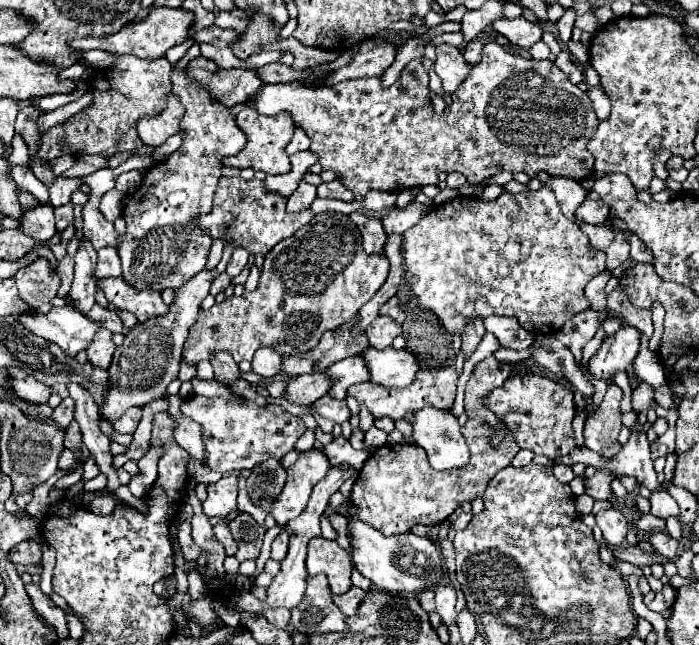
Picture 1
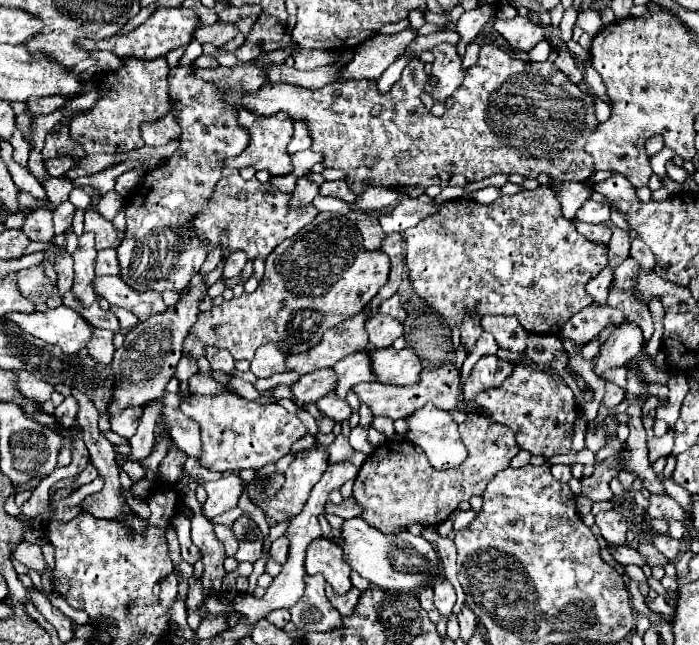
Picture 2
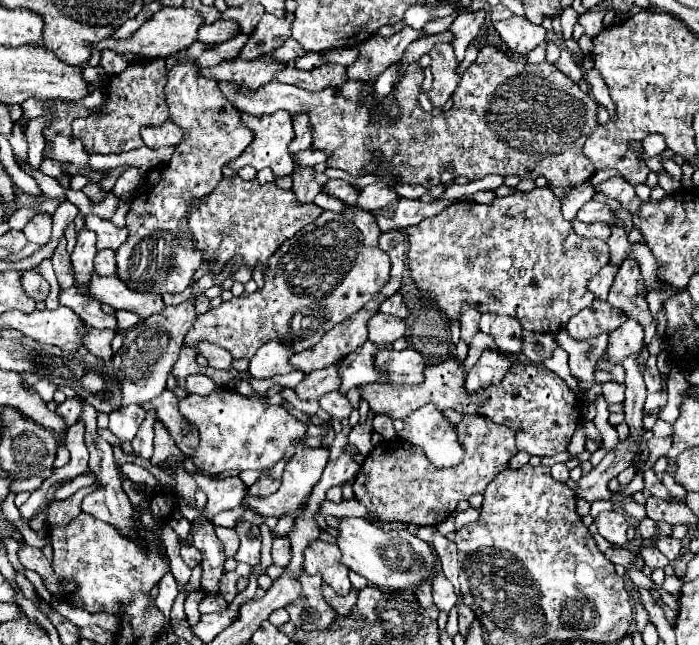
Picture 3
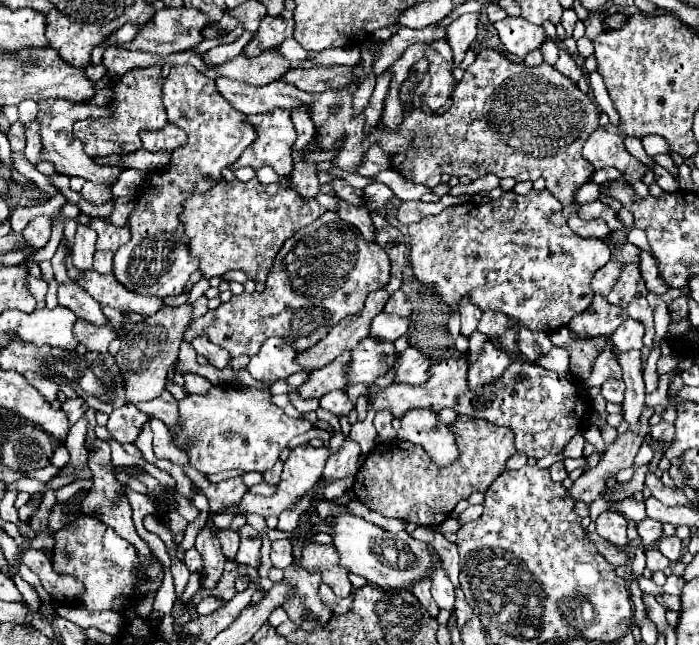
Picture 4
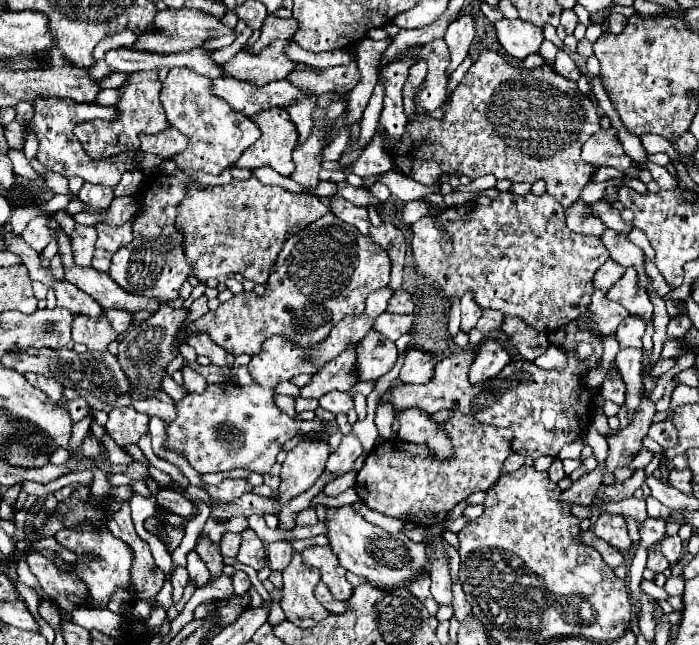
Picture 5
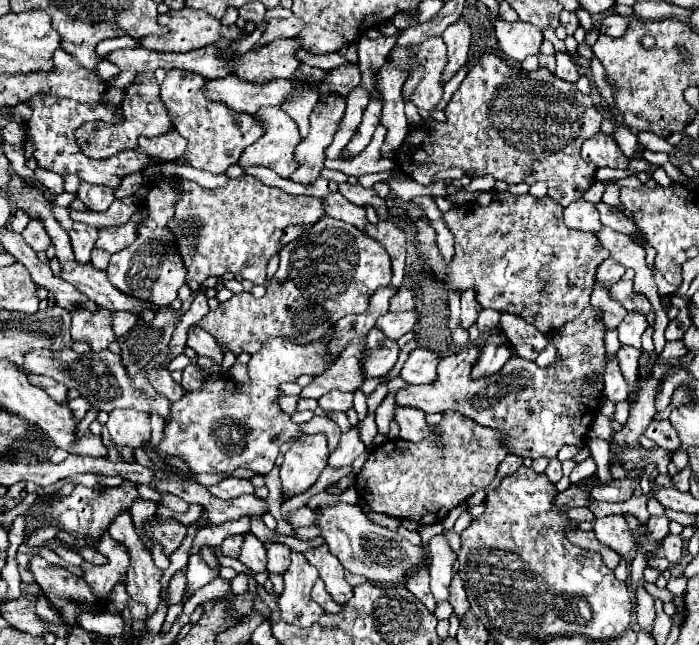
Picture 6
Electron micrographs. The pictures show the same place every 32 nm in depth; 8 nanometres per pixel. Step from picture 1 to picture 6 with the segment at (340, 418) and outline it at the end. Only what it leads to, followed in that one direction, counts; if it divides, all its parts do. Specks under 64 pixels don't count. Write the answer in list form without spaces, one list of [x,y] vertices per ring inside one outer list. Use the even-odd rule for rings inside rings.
[[[328,392],[318,400],[320,408],[324,410],[334,410],[334,412],[346,412],[348,408],[352,408],[352,394],[344,394],[344,392]]]

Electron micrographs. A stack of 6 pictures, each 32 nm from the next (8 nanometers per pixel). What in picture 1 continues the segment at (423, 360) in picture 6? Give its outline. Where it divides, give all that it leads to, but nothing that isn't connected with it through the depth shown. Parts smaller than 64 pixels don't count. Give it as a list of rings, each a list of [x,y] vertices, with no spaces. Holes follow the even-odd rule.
[[[392,346],[384,350],[366,348],[362,356],[368,362],[372,382],[382,386],[404,388],[416,380],[416,372],[420,370],[416,356],[406,348],[404,350],[394,350]]]

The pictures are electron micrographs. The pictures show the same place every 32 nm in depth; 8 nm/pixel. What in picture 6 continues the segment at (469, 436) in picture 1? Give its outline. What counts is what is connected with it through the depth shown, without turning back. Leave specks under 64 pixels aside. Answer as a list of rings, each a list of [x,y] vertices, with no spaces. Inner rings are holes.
[[[444,412],[440,424],[436,424],[432,430],[434,430],[434,436],[428,436],[420,442],[404,442],[396,438],[396,440],[386,440],[382,446],[370,452],[364,468],[356,476],[356,488],[360,498],[374,512],[400,518],[400,520],[404,518],[414,520],[418,524],[442,522],[452,508],[468,500],[474,492],[484,490],[494,480],[498,464],[508,454],[504,452],[504,448],[500,448],[500,442],[498,442],[500,432],[492,432],[492,428],[478,428],[476,424],[472,424],[472,420],[460,416],[458,412]],[[438,436],[442,440],[440,448],[434,444]]]

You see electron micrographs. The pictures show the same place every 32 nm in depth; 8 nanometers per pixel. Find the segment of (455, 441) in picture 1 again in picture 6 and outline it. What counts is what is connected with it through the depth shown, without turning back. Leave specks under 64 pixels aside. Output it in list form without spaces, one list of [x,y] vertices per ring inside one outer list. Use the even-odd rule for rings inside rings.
[[[394,408],[394,420],[400,426],[400,438],[410,442],[420,442],[424,436],[432,434],[432,428],[424,420],[424,412],[416,408]]]

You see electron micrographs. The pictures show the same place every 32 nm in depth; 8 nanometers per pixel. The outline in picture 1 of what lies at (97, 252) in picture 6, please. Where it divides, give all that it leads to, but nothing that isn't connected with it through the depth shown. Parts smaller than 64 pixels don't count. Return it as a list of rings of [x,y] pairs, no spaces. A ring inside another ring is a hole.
[[[102,248],[98,250],[98,262],[96,262],[96,278],[108,278],[108,276],[120,276],[120,260],[116,248]]]

